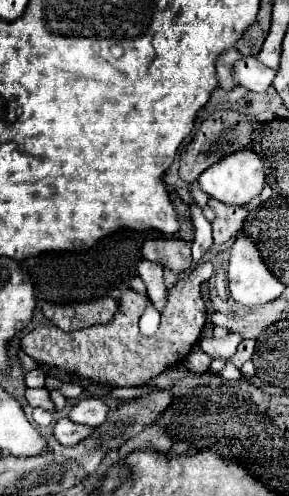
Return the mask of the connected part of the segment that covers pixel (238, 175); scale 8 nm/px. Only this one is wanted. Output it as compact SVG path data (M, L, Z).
M245 148L245 150L237 150L233 154L227 154L225 158L221 158L221 162L215 162L213 166L209 166L199 176L197 182L203 192L207 192L209 196L213 196L225 204L249 204L263 190L265 170L263 170L261 158L251 148Z

